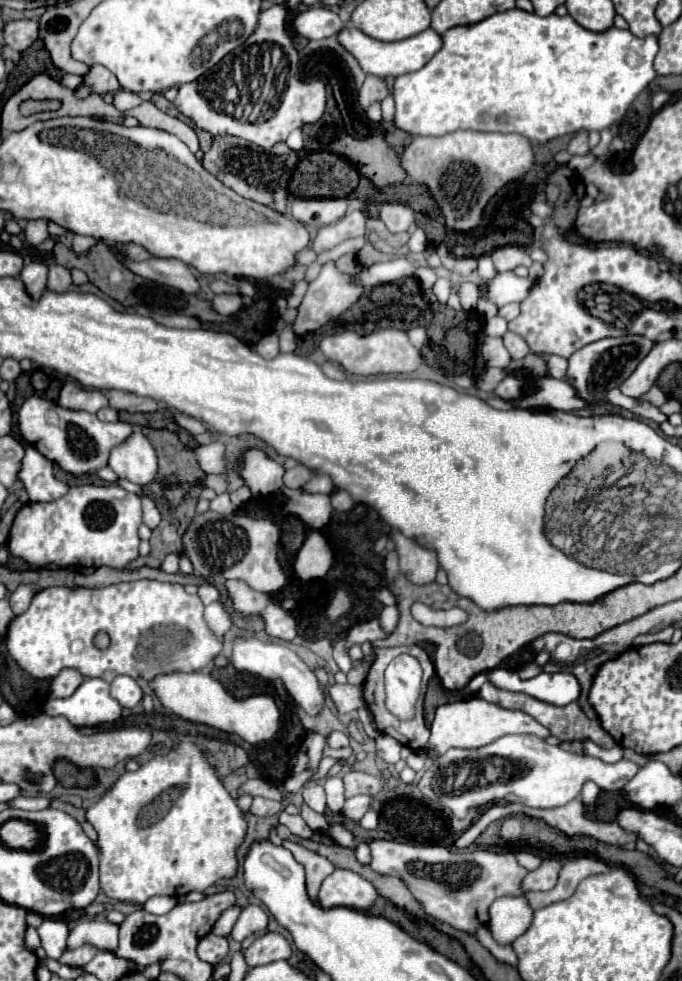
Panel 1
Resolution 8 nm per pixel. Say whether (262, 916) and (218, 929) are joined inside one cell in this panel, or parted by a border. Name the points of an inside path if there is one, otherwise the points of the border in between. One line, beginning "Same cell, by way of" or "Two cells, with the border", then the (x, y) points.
Two cells, with the border (229, 935), (232, 932), (232, 929), (234, 928), (234, 925), (236, 924), (236, 921), (238, 920), (240, 913), (242, 912), (243, 905)

